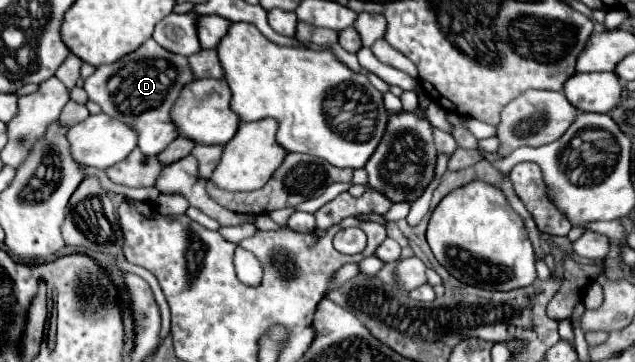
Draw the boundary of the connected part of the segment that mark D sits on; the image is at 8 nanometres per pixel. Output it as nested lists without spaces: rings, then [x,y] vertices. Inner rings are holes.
[[[146,40],[138,50],[126,54],[118,62],[98,66],[96,72],[86,78],[84,90],[88,92],[90,100],[100,104],[104,114],[116,120],[124,120],[126,124],[136,128],[140,150],[148,156],[154,156],[178,138],[176,126],[170,118],[170,110],[180,90],[194,80],[196,78],[188,66],[186,56],[168,52],[154,40]]]

